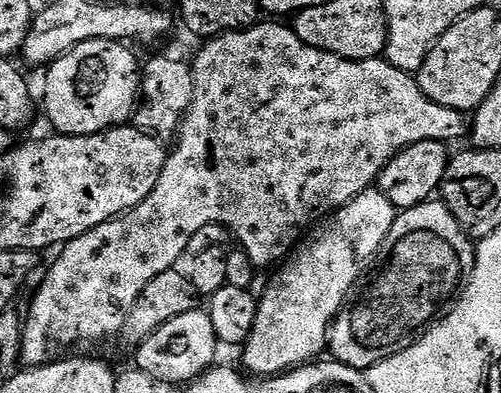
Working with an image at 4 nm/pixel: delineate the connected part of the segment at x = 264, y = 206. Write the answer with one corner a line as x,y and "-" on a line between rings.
269,19
269,22
267,22
266,25
264,25
264,23
258,23
250,27
250,29
244,29
238,33
225,33
221,37
206,40
202,45
205,46
198,51
197,58
195,58
194,61
191,61
191,68
193,71
193,94
191,95
191,103
187,107
185,117
181,121
180,129
177,130
175,144
172,146
174,149
170,148
168,150
165,166
163,167
163,175
159,175
159,183
155,183
155,191
151,191
151,195
147,195
147,199
143,199
143,203
139,203
139,207
135,207
130,213
123,213
120,217
113,217
107,223
103,223
99,227
95,227
91,231
79,235
74,241
65,242
63,248
58,252
62,253
58,255
57,262
50,267
49,274
42,279
41,286
38,287
37,294
34,295
33,302
29,305
29,318
27,318
26,321
24,318
23,324
19,329
19,357
26,366
36,367
54,360
55,353
52,353
52,349
57,349
60,345
77,345
80,341
105,341
108,337
116,338
121,332
123,323
127,323
127,311
131,307
135,307
135,299
139,299
139,291
143,291
143,287
147,287
147,283
151,283
151,279
155,279
155,275
163,275
163,271
174,268
174,266
178,264
177,260
183,255
186,256
189,244
191,243
191,235
201,233
203,227
207,227
208,225
222,225
223,228
228,229
230,234
235,238
235,241
237,241
236,244
244,249
245,254
249,256
253,266
256,267
258,271
265,271
265,268
267,268
268,265
274,264
273,266
276,266
278,263
284,262
286,258
290,256
294,246
296,246
315,225
325,220
326,217
336,212
337,209
343,208
345,204
351,203
351,201
365,189
374,188
377,176
383,171
383,167
387,167
387,163
391,163
391,159
395,159
395,155
399,151
403,151
415,143
423,143
424,141
443,141
452,143
452,141
459,140
464,133
466,136
466,114
455,111
451,107
439,107
439,103
431,103
431,99
427,99
427,95
423,95
423,91
419,87
419,83
414,74
399,71
390,61
386,61
381,57
372,57
366,61
348,61
339,55
331,55
327,51
319,51
315,47
307,47
307,43
303,43
303,39
299,39
299,35
295,35
295,31
288,24
278,23
276,20

